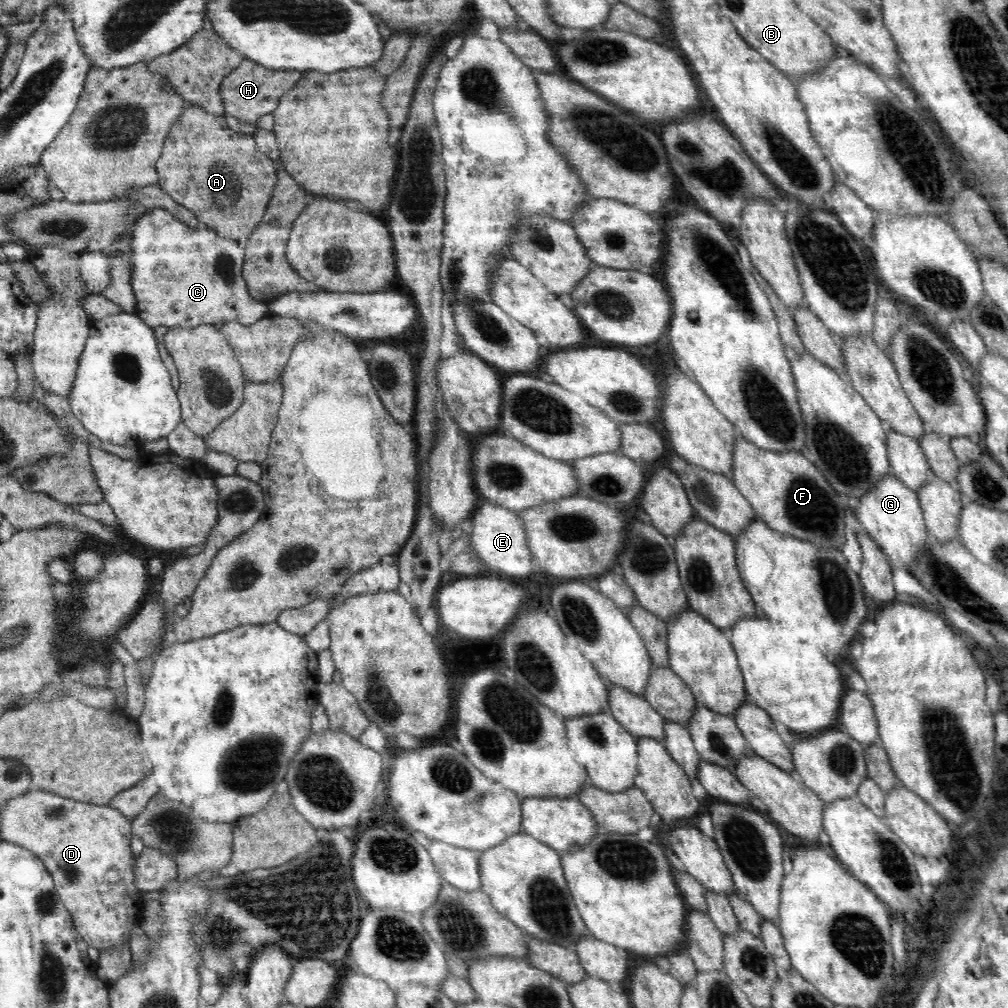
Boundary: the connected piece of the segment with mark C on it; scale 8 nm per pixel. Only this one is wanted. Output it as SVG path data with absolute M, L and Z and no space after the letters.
M164 208L146 211L133 227L132 244L132 291L136 295L136 315L146 325L196 328L203 324L221 326L227 322L239 322L244 326L256 324L271 314L269 304L255 300L248 291L248 285L242 275L244 250L234 239L220 237L208 227L188 231L182 222Z

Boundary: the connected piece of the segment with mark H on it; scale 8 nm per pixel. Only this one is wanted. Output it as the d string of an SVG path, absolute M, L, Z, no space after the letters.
M244 58L220 84L220 97L224 103L225 113L239 121L257 125L262 116L277 109L282 95L292 90L300 78L301 72L298 70L272 70Z

